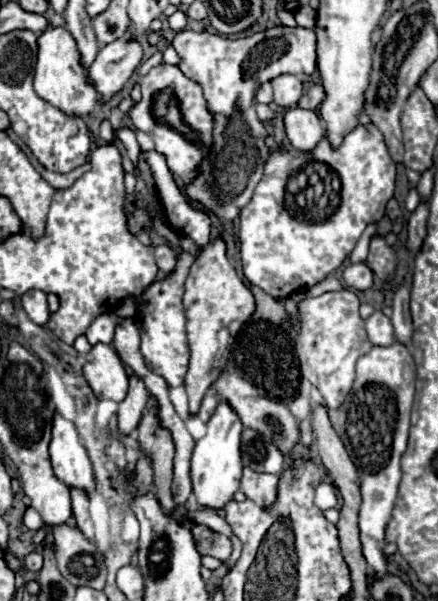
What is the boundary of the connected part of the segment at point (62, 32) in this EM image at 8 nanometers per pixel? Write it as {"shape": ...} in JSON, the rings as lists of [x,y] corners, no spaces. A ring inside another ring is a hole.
{"shape":[[[52,28],[40,34],[38,38],[38,64],[34,74],[34,90],[40,98],[44,98],[48,104],[56,106],[68,116],[88,118],[94,112],[94,106],[98,102],[96,88],[92,82],[88,82],[88,70],[80,62],[80,52],[76,46],[76,40],[66,28]]]}

